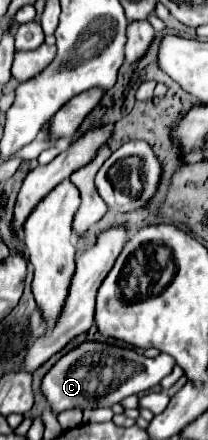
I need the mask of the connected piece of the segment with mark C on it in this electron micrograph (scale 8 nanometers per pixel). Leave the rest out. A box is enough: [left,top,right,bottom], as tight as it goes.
[43,342,175,414]

